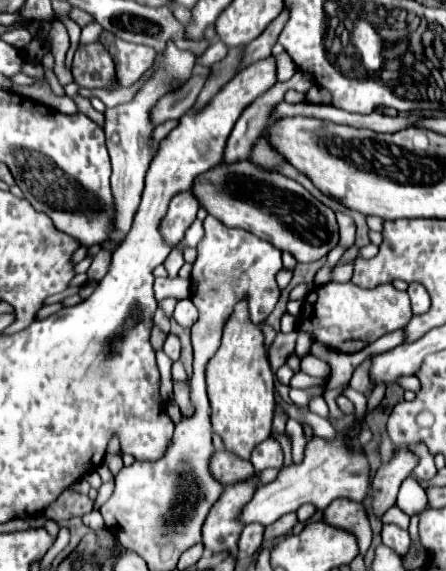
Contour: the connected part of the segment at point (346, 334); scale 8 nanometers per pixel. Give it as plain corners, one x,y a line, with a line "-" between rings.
331,281
327,285
315,285
305,295
299,329
305,331
313,341
321,341
337,351
353,353
367,347
381,335
405,327
411,317
413,313
409,305
409,295
405,291
397,291
391,283
365,289
355,285
353,281

